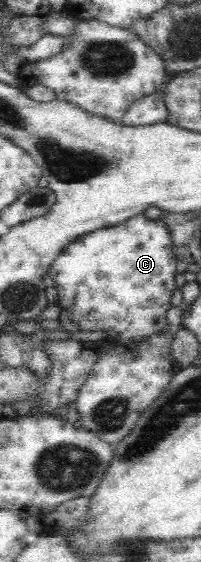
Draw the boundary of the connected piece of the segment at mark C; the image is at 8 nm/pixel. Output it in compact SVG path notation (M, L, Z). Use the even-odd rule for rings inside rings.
M144 214L132 217L122 224L98 229L84 234L79 241L74 241L62 250L48 268L53 287L58 293L59 313L53 323L48 324L53 329L62 330L72 335L74 330L82 333L105 333L106 337L120 344L126 341L146 341L152 335L160 335L169 331L170 324L166 318L168 309L172 307L172 296L179 288L175 278L177 257L173 245L162 221L148 220Z

